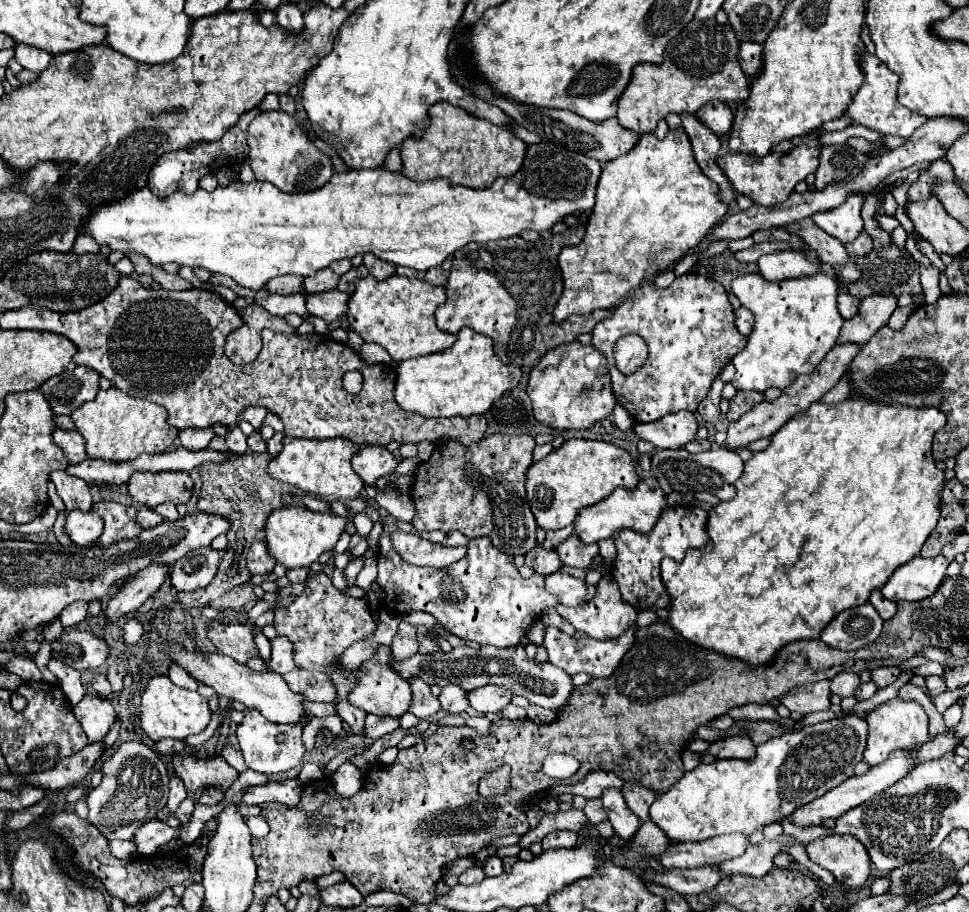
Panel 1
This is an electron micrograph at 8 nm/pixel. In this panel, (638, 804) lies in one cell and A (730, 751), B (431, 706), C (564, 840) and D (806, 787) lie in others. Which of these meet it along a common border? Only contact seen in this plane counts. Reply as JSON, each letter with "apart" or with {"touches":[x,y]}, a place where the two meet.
{"A":"apart","B":"apart","C":"apart","D":{"touches":[650,808]}}

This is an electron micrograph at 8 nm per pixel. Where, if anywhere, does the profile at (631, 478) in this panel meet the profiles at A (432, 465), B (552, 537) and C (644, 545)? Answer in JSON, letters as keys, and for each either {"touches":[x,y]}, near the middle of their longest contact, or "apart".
{"A":{"touches":[526,496]},"B":{"touches":[560,528]},"C":"apart"}

